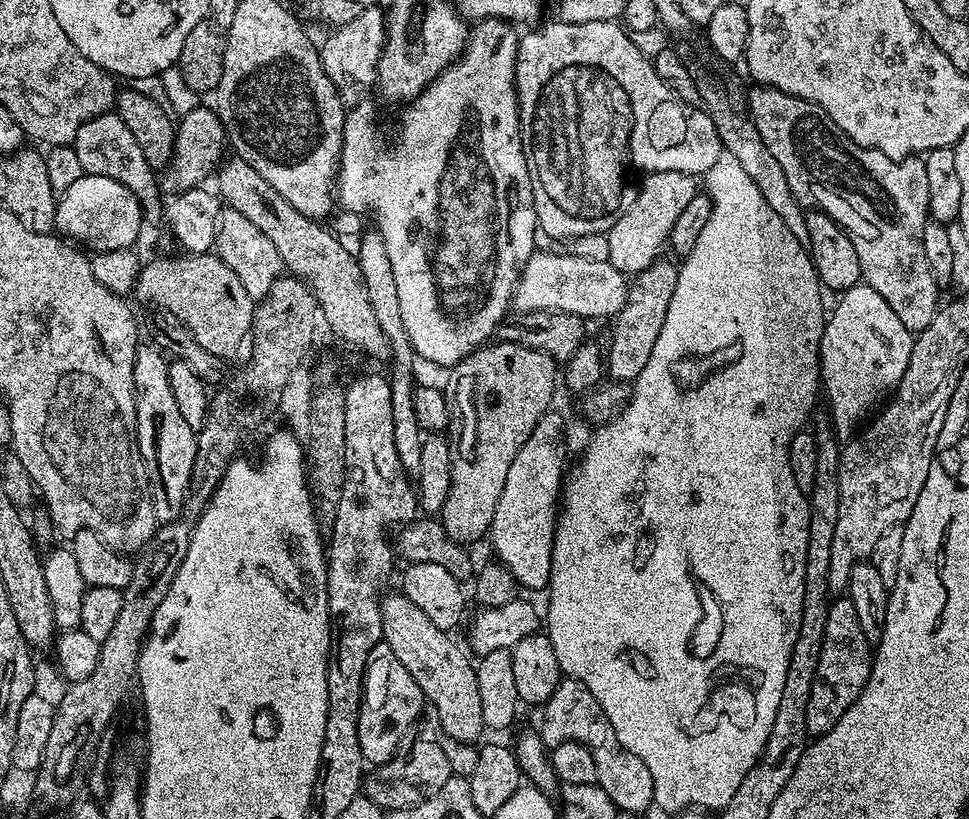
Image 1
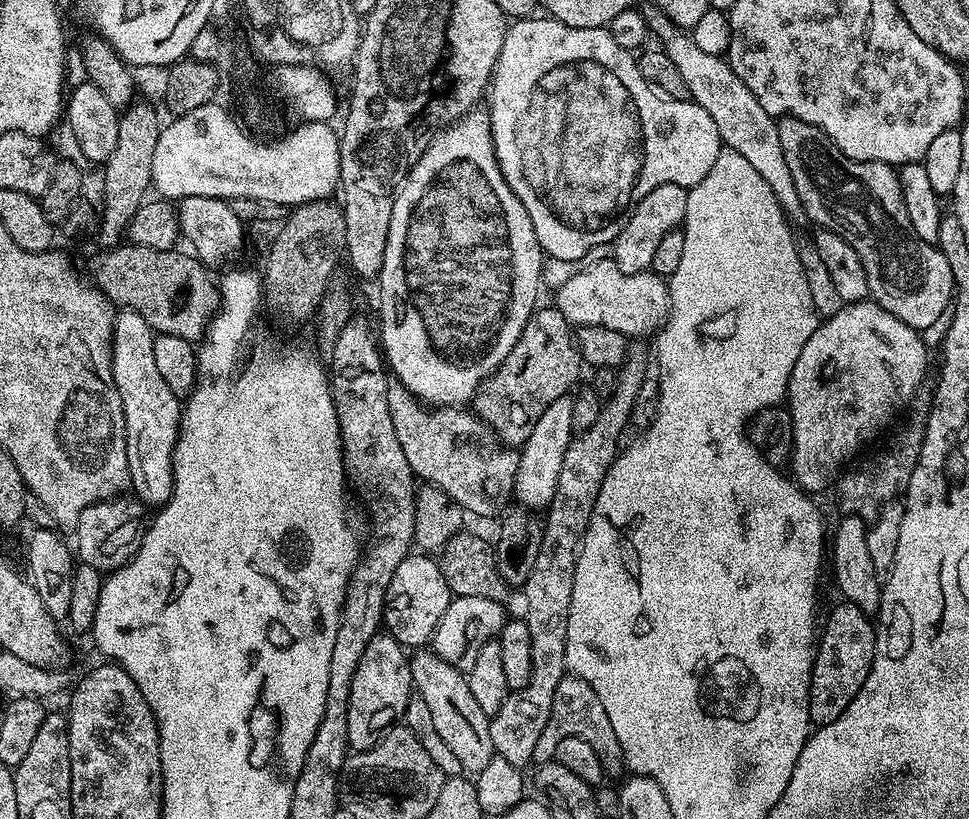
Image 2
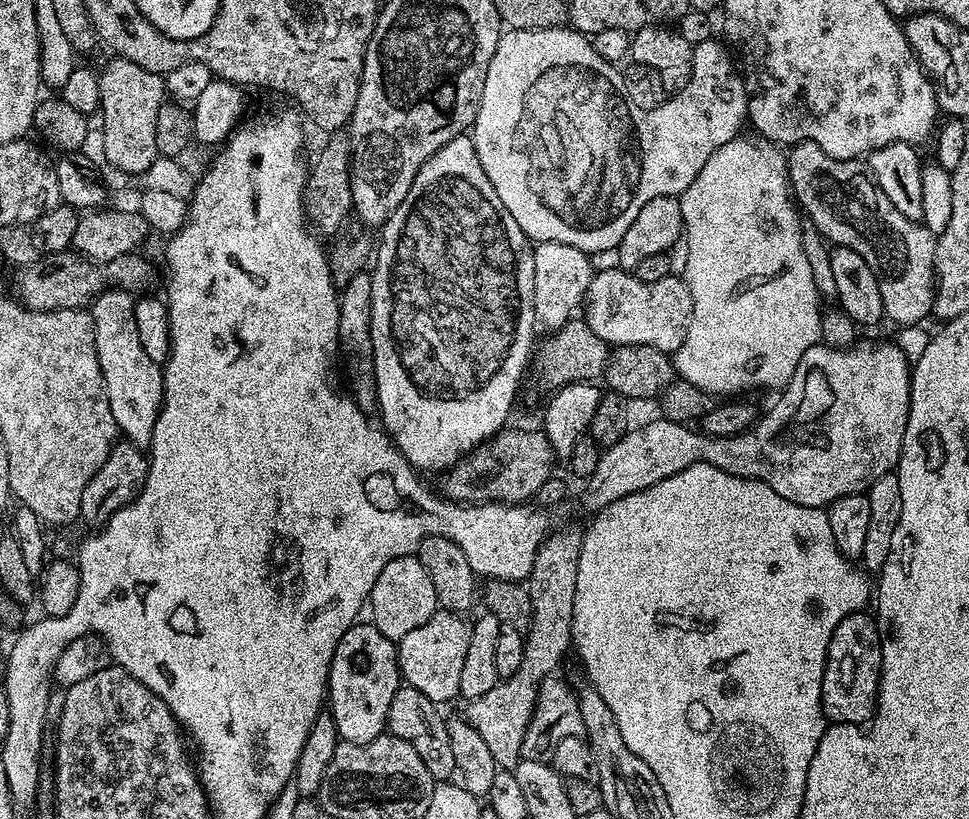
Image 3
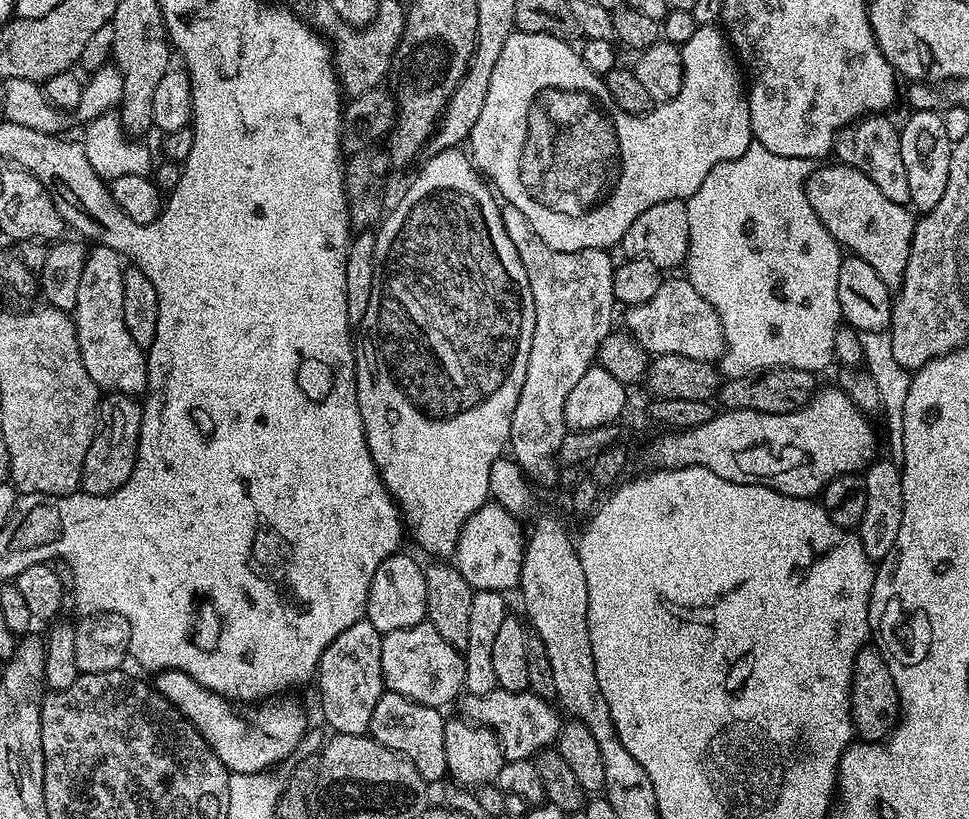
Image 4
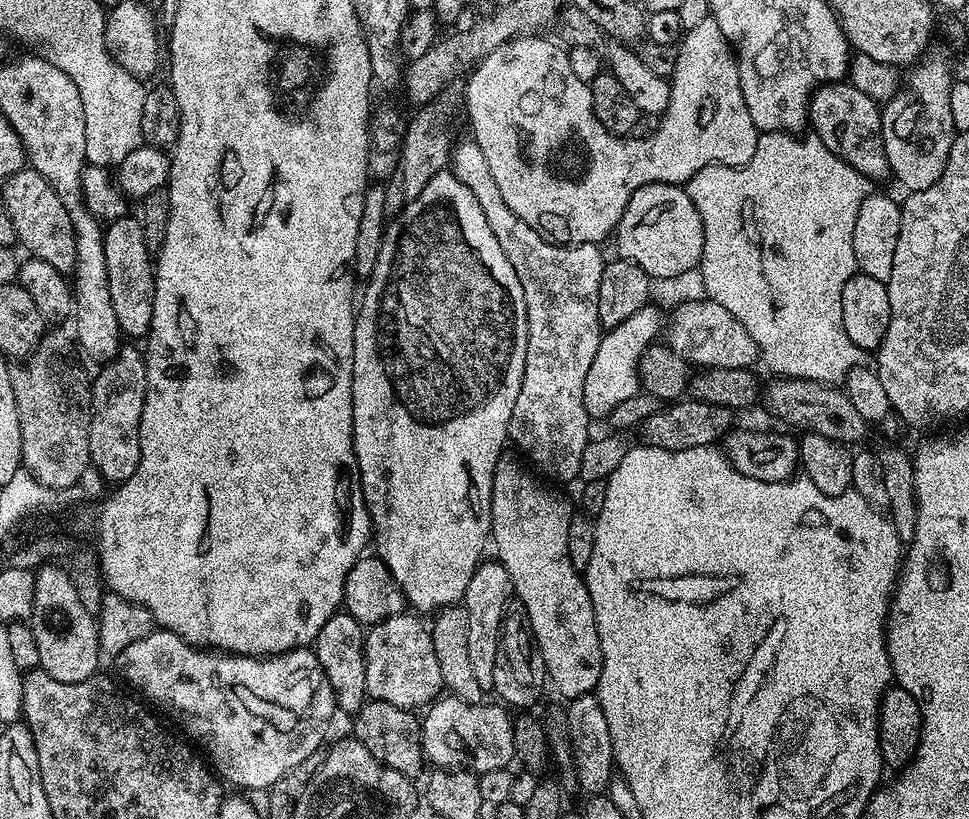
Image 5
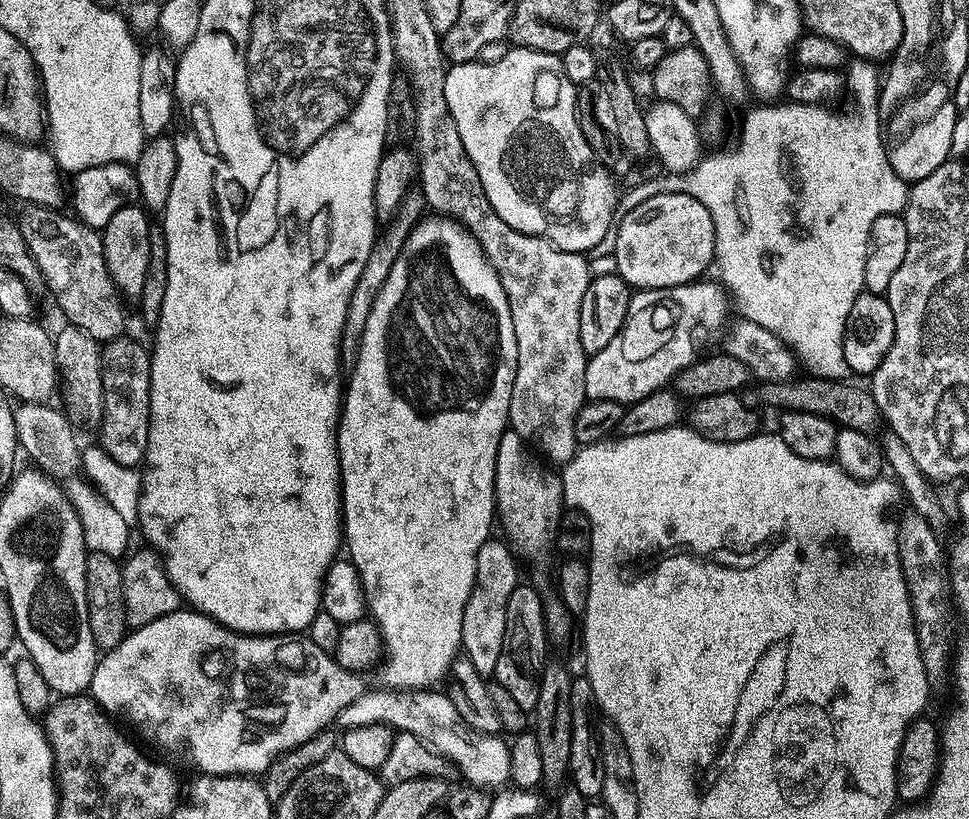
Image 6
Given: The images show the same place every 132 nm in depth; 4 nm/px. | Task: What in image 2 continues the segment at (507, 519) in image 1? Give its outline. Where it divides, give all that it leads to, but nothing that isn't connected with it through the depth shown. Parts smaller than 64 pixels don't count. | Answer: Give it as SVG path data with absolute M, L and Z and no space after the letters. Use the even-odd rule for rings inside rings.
M571 395L554 398L550 406L546 406L542 418L534 430L530 430L530 438L519 449L520 462L516 475L514 500L524 510L544 510L554 498L554 490L558 486L558 474L562 470L562 458L570 446L572 437L572 419L574 418L574 399Z

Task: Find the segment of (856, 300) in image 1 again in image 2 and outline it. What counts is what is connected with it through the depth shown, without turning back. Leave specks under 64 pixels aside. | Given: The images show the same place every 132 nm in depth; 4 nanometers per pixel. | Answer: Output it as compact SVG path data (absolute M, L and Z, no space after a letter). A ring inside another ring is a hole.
M871 298L845 303L844 308L838 310L836 314L828 319L821 319L817 323L814 334L810 334L810 342L806 342L806 346L802 346L802 354L798 354L798 362L794 362L794 370L790 374L786 397L786 407L792 414L792 459L790 469L792 468L793 473L791 472L791 475L805 492L817 494L816 492L822 491L832 479L833 483L841 475L845 465L849 463L847 460L891 418L892 412L898 411L903 404L911 405L913 403L916 393L921 391L923 384L920 383L923 382L924 371L928 368L928 352L924 349L920 336L921 333L917 329L906 326L906 322L894 318L894 314L890 314L890 310L886 310Z

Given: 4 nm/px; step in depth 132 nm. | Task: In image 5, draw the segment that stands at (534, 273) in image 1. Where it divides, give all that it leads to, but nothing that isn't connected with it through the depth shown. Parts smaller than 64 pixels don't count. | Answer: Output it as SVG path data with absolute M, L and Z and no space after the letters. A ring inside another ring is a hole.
M707 298L688 300L673 310L666 324L666 343L689 365L706 368L752 368L757 363L760 351L746 334L746 326L726 310L726 306L718 306L718 302Z

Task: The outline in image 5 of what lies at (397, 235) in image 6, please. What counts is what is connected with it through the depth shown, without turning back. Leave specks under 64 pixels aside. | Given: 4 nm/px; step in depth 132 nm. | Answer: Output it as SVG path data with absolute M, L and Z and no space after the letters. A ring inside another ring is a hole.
M435 103L428 111L428 114L422 114L408 124L408 132L402 142L402 154L398 158L398 167L395 168L394 174L390 174L384 189L384 210L389 217L395 218L426 186L430 183L430 178L434 174L445 171L449 167L454 139L448 133L448 115L451 114L452 108L448 104Z

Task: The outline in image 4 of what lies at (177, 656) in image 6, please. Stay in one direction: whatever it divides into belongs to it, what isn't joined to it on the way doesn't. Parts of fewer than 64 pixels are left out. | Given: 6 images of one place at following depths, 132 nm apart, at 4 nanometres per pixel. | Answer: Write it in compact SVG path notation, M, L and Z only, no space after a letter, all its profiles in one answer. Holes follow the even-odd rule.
M177 668L155 673L154 687L190 721L198 730L198 734L202 734L210 750L218 754L229 773L254 774L269 771L273 766L284 762L287 756L291 757L295 753L300 739L310 728L296 700L284 700L281 704L270 705L269 708L256 706L253 707L256 708L253 712L243 716L233 701L219 696L217 692L211 692L206 686L190 678L190 674L180 672Z

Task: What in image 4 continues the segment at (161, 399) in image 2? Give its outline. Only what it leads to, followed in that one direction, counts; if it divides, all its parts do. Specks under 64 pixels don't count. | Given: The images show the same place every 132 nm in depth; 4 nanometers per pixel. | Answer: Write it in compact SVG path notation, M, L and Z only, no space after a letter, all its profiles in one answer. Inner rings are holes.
M96 244L87 253L85 269L78 284L74 319L86 374L94 378L101 390L139 397L148 387L148 358L145 349L135 344L123 322L123 276L126 268L120 263L120 253L110 250L105 244Z

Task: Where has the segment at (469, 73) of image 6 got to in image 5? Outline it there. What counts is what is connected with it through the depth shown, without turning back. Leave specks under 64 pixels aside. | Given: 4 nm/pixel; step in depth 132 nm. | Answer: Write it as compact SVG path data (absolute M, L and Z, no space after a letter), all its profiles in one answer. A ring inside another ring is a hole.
M710 18L706 22L701 22L700 25L685 31L678 45L678 62L670 77L672 89L670 90L668 109L664 111L663 116L659 117L657 124L660 125L657 126L656 133L649 140L625 138L606 130L606 126L602 126L602 122L598 122L596 117L596 111L592 105L591 87L584 84L582 78L577 78L570 71L567 51L559 43L556 43L557 45L551 44L550 41L544 39L548 38L541 38L539 35L520 36L516 40L498 46L498 50L494 50L494 54L490 54L472 70L466 100L468 102L468 120L472 123L471 139L475 140L476 145L482 150L482 154L486 158L486 166L490 166L490 174L494 174L494 182L498 182L498 190L502 193L502 198L506 198L506 206L510 206L510 210L514 210L514 214L518 214L518 218L522 218L522 222L526 222L531 228L538 229L547 239L565 246L599 245L615 233L616 223L622 218L630 198L642 186L647 184L684 186L687 185L690 178L694 178L694 174L698 174L698 170L702 170L706 166L721 164L727 168L741 168L743 164L750 162L750 158L754 158L754 150L758 146L758 129L750 118L750 110L746 110L746 98L742 98L736 53L733 52L726 34L722 34L722 26L718 26L716 20Z

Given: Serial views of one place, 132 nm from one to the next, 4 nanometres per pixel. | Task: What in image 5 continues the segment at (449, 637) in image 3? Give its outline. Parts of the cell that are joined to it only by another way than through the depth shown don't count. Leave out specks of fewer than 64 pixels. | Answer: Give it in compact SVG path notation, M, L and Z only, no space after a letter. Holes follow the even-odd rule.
M408 615L391 616L365 631L366 690L373 700L390 702L390 706L420 710L433 703L445 691L445 686L438 658L434 655L429 625L425 621L423 624L419 615Z

